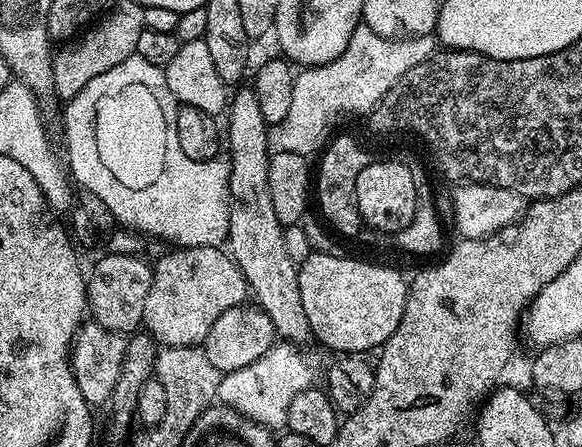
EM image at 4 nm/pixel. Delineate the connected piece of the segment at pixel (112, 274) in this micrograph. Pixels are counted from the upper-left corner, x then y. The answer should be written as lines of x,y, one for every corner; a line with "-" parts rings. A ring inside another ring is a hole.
105,253
99,260
98,266
94,267
92,274
89,273
86,284
87,307
93,321
110,329
113,332
130,334
139,329
142,324
144,302
147,301
148,292
154,281
153,267
142,260
143,257
132,255
120,255
116,253

